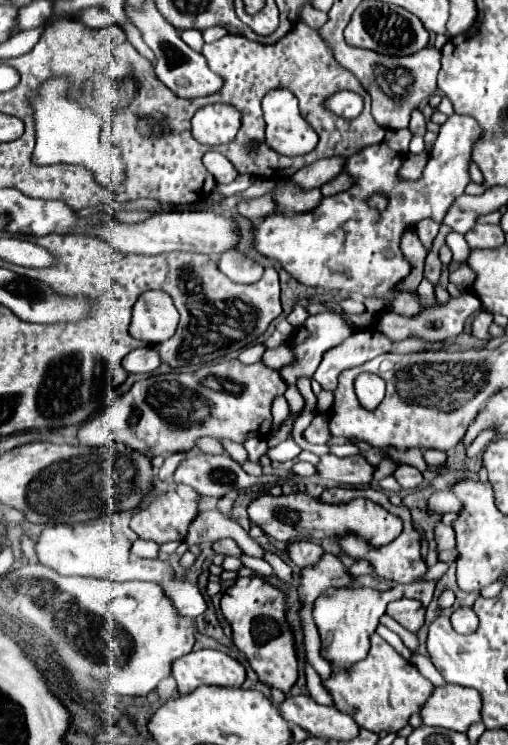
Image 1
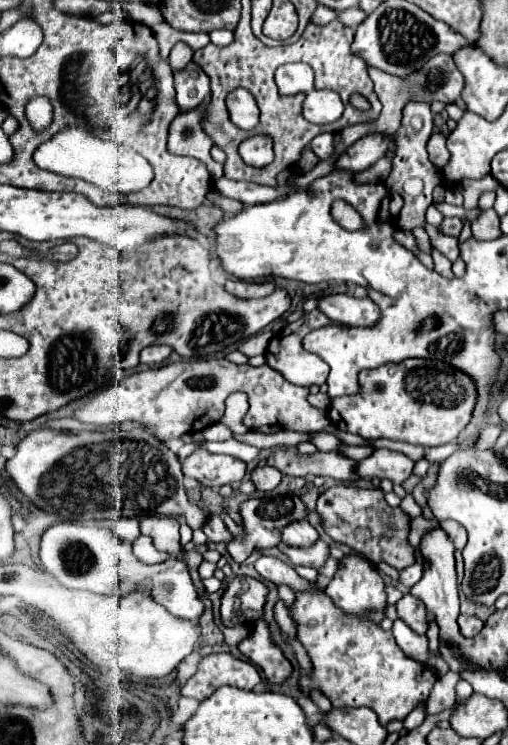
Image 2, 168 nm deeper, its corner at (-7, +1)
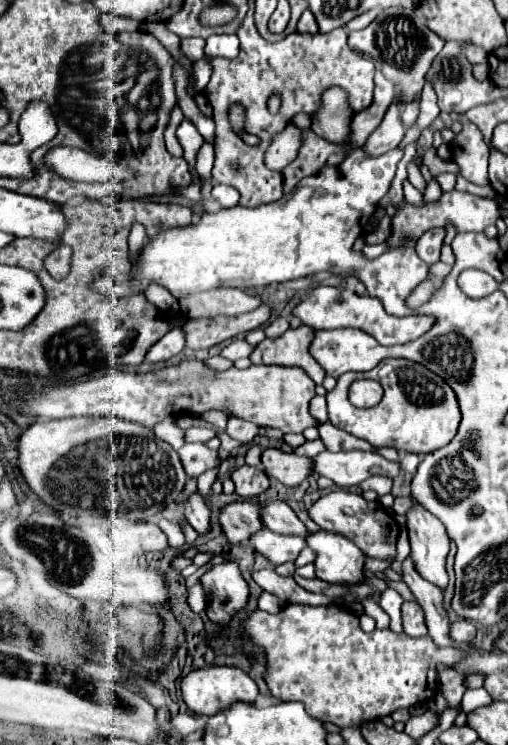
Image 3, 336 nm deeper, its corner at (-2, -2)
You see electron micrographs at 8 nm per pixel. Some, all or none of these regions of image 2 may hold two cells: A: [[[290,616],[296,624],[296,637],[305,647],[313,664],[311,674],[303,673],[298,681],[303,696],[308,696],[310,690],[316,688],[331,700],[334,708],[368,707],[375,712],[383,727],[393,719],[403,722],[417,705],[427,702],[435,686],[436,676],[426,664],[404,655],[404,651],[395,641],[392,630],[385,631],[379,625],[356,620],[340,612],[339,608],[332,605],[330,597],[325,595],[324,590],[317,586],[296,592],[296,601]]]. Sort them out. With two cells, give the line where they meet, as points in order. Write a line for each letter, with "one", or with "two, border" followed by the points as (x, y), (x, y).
A: one

